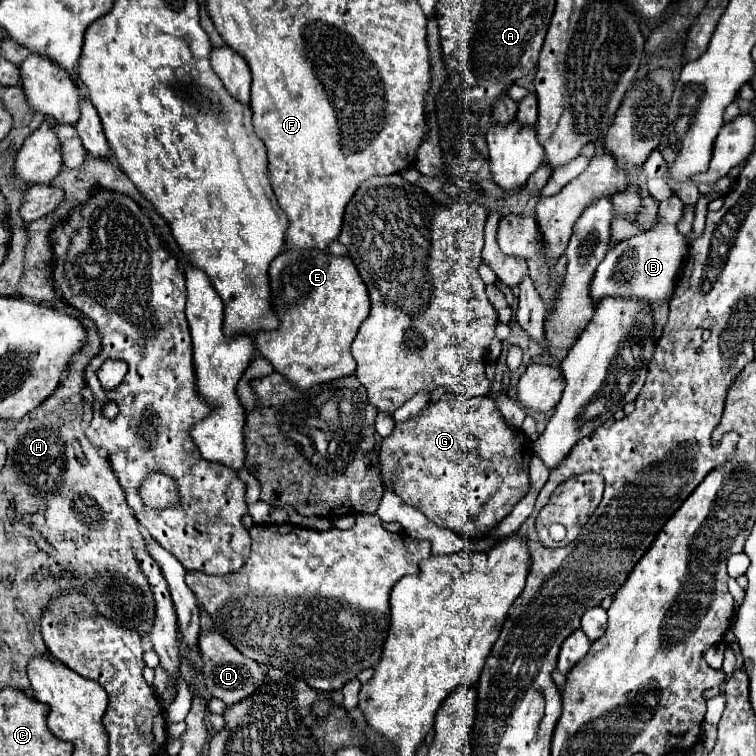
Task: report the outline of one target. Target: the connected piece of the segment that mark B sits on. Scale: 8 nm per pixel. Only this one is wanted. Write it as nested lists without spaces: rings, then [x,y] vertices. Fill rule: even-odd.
[[[673,194],[669,200],[659,202],[659,222],[653,230],[643,232],[635,238],[623,240],[617,246],[611,246],[603,262],[597,266],[593,274],[593,284],[589,284],[589,294],[593,300],[601,300],[605,294],[611,296],[629,296],[637,300],[645,300],[649,304],[655,304],[663,298],[671,298],[677,278],[681,274],[687,246],[683,234],[677,230],[677,222],[683,216],[683,202],[677,194]]]

